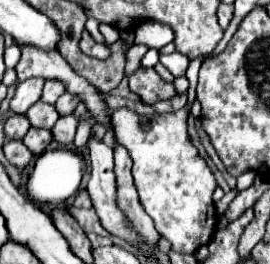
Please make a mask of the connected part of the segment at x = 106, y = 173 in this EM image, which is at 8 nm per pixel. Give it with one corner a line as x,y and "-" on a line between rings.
92,139
88,143
88,157
90,157
90,181
88,181
88,193
92,199
92,205
96,207
96,213
102,221
102,225
120,239
128,241
130,245
138,243
138,237
128,227
122,211
116,207
116,181
114,181
114,157
112,149
104,145
98,139

